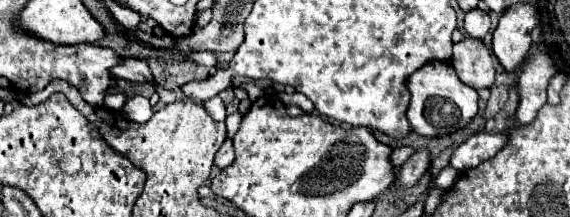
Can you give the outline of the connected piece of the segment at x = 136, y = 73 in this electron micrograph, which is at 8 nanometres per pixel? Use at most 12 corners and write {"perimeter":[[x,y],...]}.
{"perimeter":[[121,59],[111,75],[135,83],[153,81],[147,63]]}

